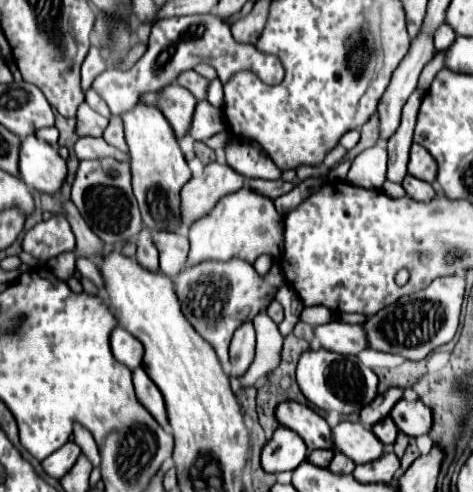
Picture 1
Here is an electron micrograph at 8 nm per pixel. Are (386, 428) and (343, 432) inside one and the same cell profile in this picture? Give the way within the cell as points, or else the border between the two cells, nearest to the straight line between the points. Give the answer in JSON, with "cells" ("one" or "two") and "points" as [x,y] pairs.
{"cells":"two","points":[[371,429],[372,433],[374,433],[374,435],[376,435],[376,437],[378,437],[378,439],[387,448]]}

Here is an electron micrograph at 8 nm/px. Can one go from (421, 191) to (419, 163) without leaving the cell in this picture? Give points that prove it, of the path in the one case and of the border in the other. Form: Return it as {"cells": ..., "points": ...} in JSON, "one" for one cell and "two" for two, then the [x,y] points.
{"cells":"two","points":[[407,174],[413,175],[414,177],[423,179],[424,181],[427,181],[428,183],[432,184]]}

